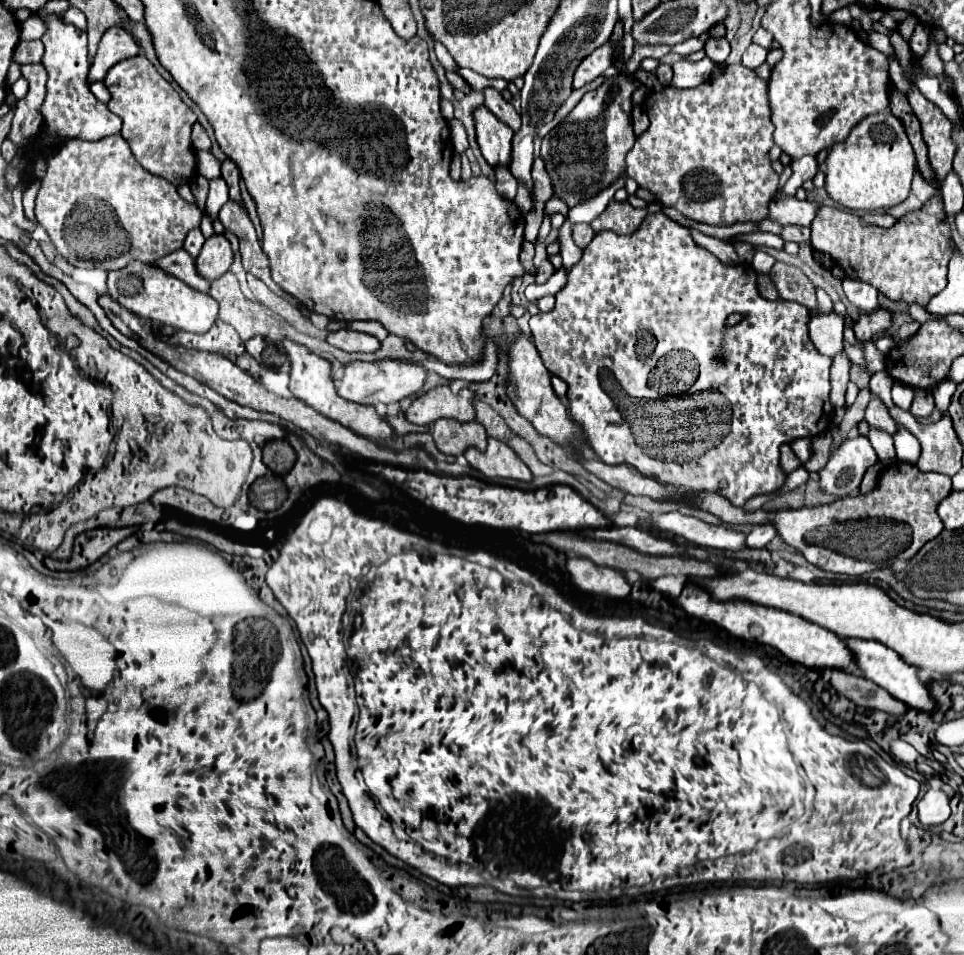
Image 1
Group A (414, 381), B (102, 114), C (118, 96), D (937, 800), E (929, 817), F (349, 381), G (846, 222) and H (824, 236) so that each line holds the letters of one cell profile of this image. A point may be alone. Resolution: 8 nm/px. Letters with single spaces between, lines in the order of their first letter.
A F
B
C
D E
G H

